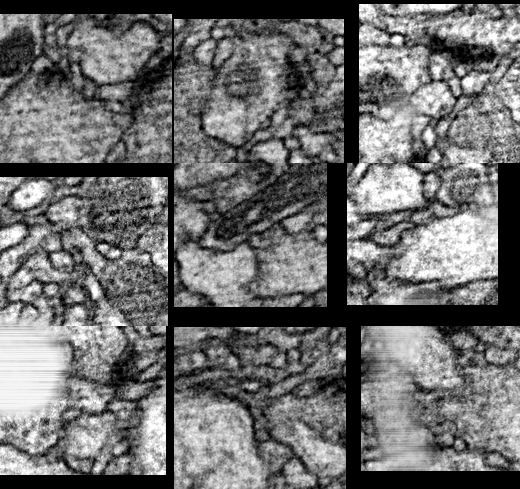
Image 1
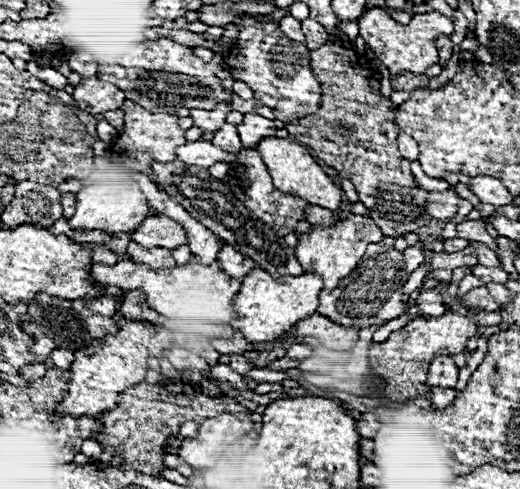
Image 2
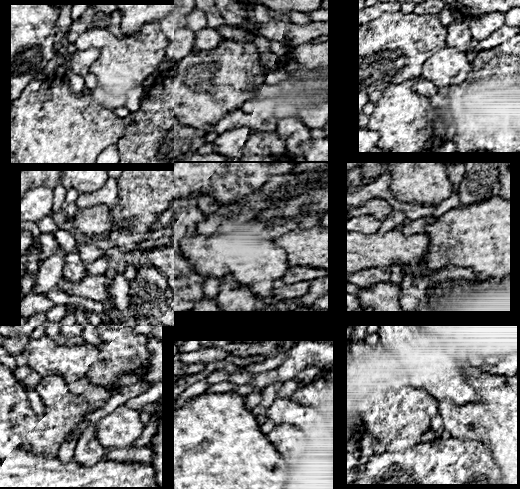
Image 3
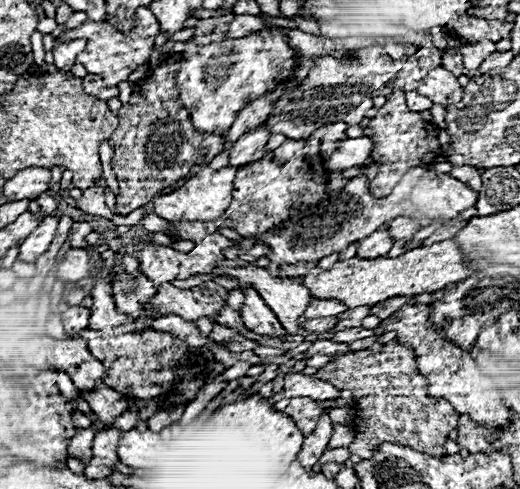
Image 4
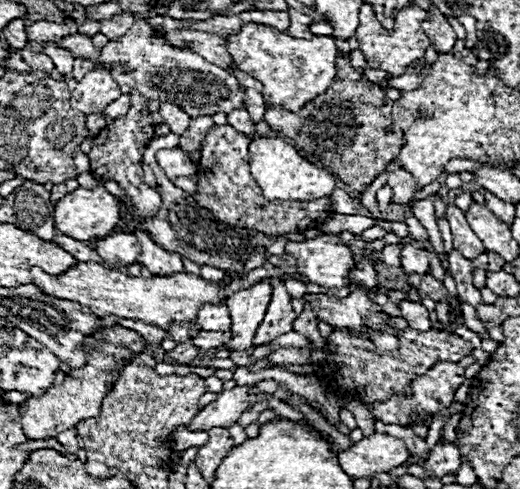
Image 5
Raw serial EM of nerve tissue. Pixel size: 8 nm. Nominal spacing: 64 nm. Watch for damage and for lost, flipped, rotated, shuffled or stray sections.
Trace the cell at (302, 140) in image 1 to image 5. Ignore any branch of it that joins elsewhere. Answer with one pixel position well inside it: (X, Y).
(177, 121)

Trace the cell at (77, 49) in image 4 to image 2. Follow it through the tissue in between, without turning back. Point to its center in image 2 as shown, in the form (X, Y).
(444, 45)

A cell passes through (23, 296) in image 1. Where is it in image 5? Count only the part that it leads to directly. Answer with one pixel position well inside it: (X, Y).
(502, 284)

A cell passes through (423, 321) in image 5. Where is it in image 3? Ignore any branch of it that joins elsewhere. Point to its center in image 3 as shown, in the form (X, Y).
(72, 326)

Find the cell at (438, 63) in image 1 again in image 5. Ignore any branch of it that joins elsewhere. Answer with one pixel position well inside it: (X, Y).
(80, 68)

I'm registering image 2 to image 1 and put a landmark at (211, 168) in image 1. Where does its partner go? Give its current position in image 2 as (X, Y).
(297, 184)

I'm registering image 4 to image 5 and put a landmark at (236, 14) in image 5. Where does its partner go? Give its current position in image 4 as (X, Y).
(287, 25)

